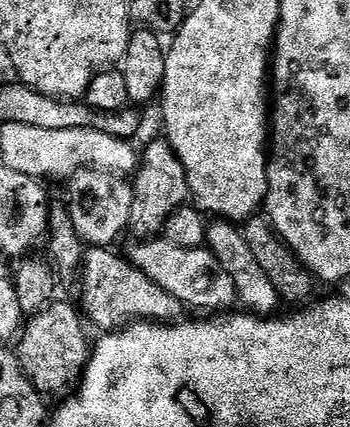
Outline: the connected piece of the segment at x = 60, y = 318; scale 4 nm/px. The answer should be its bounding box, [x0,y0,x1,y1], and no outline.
[16,301,92,395]

